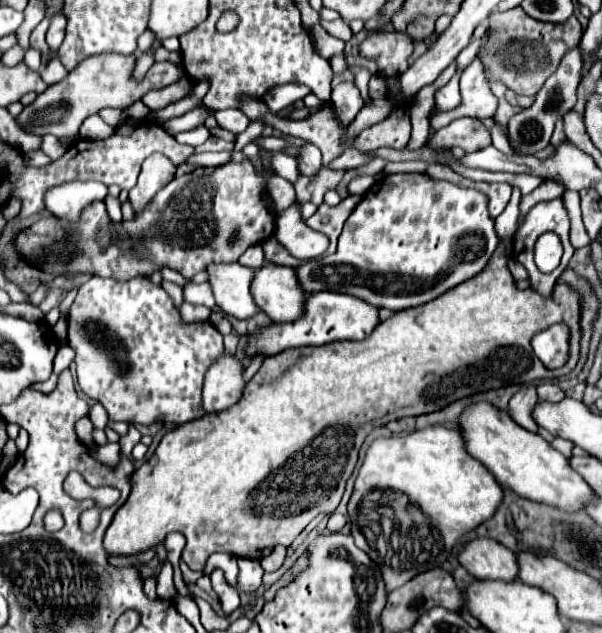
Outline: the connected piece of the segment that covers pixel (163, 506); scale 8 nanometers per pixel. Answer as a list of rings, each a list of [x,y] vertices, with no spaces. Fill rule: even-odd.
[[[500,239],[485,273],[451,289],[445,297],[429,301],[429,305],[395,313],[363,341],[295,347],[265,359],[237,405],[203,415],[163,435],[153,459],[145,461],[131,475],[129,501],[119,509],[105,533],[105,549],[109,553],[133,555],[161,543],[169,531],[179,531],[187,537],[181,559],[193,571],[203,571],[209,555],[215,551],[259,559],[271,553],[275,545],[289,547],[319,513],[331,515],[337,509],[345,483],[355,469],[359,449],[371,429],[391,419],[439,411],[479,391],[567,375],[580,353],[579,295],[567,285],[555,285],[551,299],[531,289],[517,289],[507,267],[512,254],[512,240]],[[553,323],[565,323],[570,329],[569,361],[549,371],[535,357],[531,337]]]

